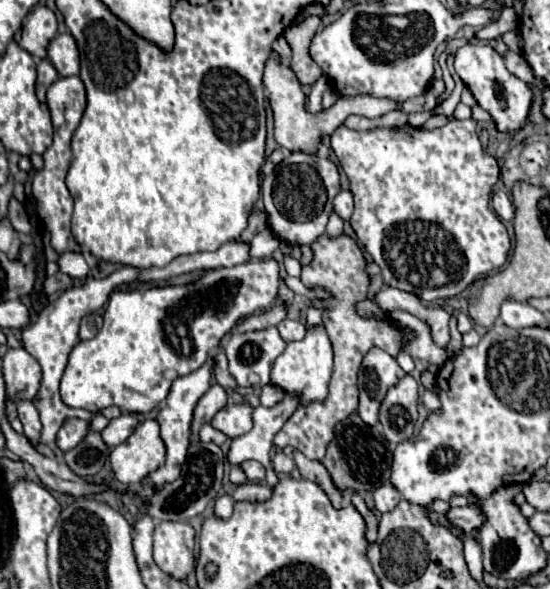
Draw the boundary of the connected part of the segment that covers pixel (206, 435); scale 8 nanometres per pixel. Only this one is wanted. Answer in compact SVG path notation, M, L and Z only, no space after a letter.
M203 424L201 432L199 432L199 438L201 438L203 442L215 442L215 444L219 444L219 446L227 440L227 436L225 436L223 432L215 430L211 424Z

